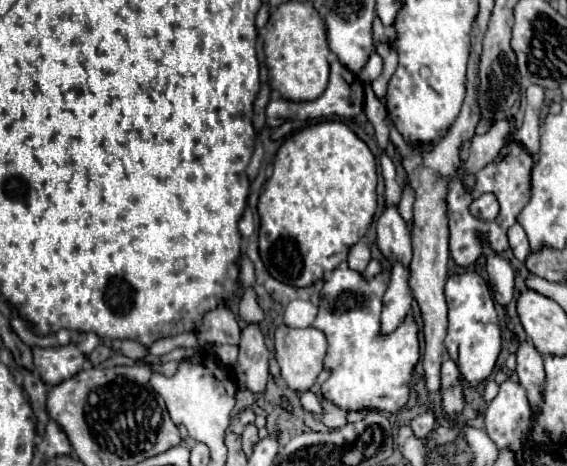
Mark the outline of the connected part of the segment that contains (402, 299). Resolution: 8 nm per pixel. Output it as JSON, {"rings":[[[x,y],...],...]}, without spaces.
{"rings":[[[396,263],[392,267],[392,277],[388,291],[384,295],[384,309],[382,309],[382,333],[394,333],[398,325],[406,319],[410,305],[412,305],[412,295],[408,287],[408,269]]]}

